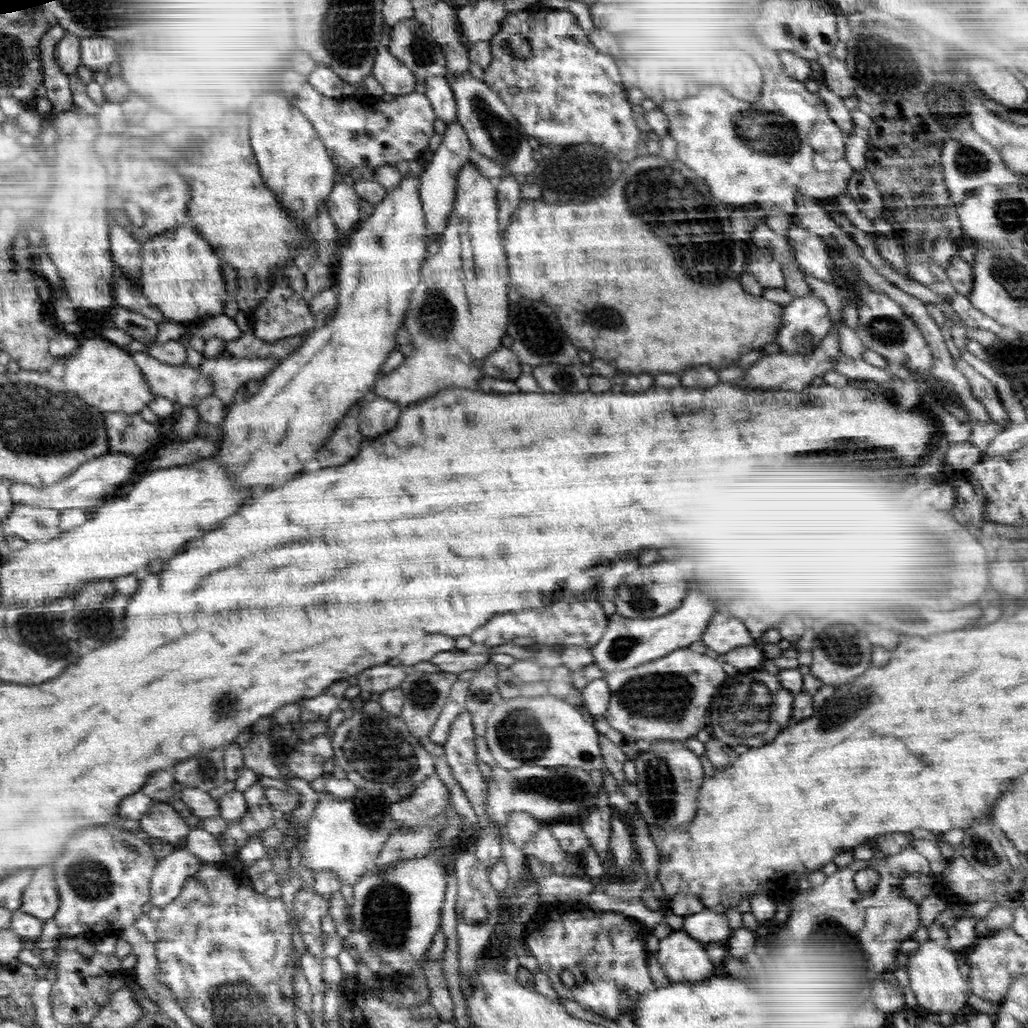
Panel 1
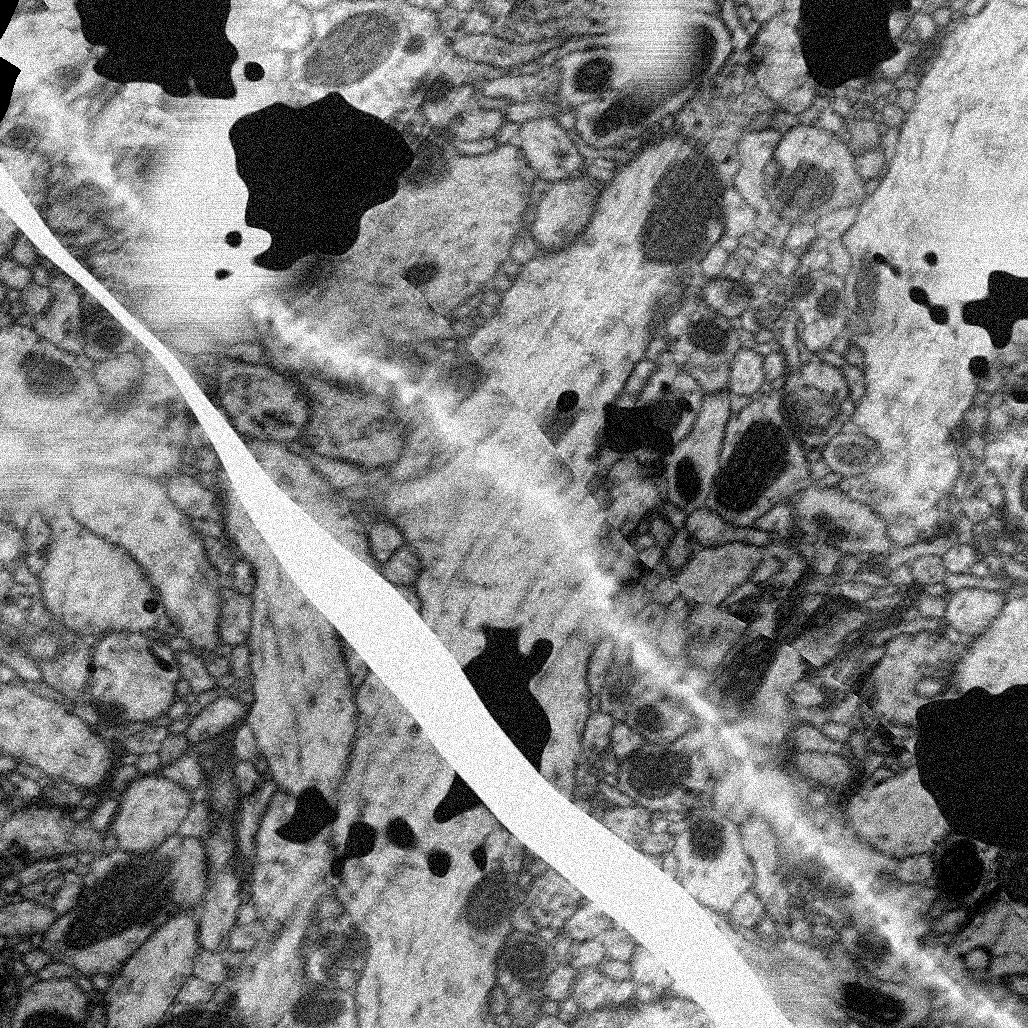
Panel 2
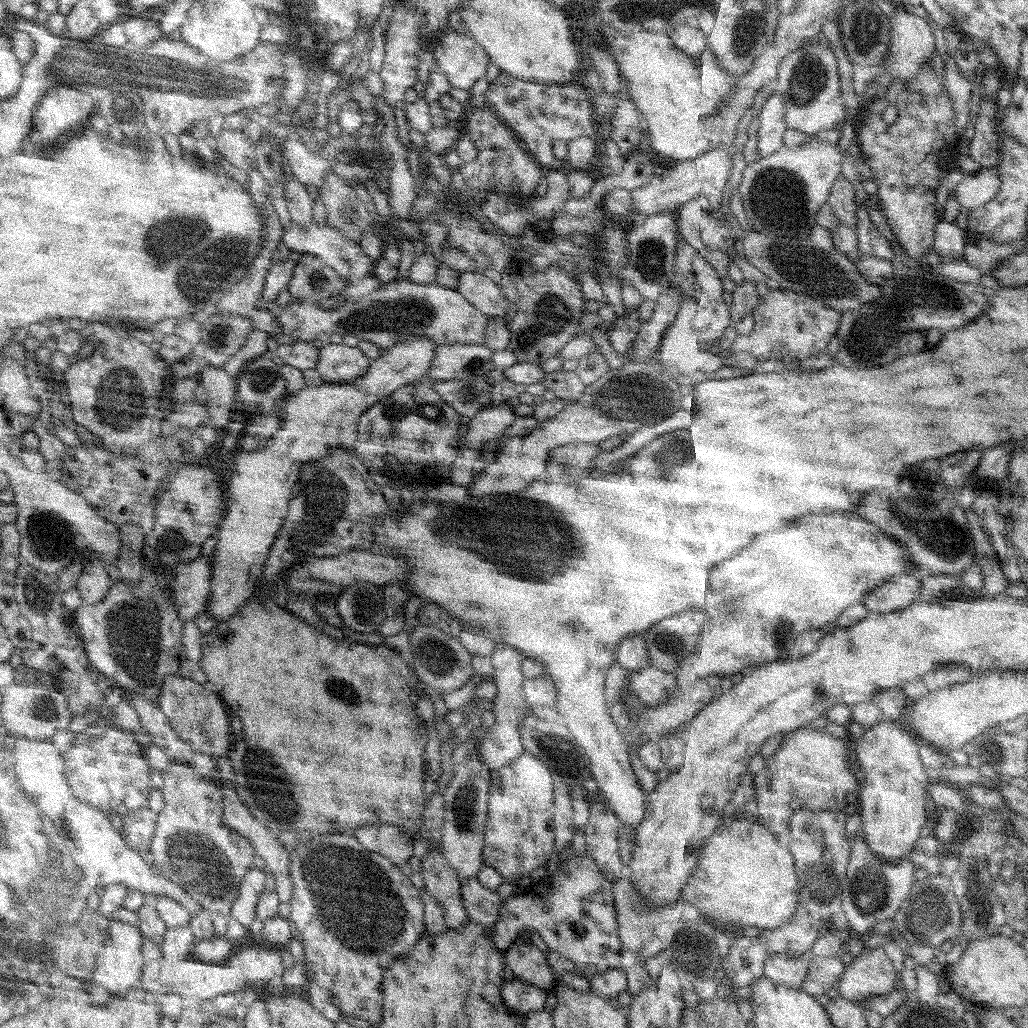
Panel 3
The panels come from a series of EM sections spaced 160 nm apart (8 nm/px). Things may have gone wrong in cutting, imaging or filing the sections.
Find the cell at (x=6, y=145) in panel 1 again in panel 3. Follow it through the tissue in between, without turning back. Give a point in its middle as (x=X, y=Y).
(x=996, y=972)

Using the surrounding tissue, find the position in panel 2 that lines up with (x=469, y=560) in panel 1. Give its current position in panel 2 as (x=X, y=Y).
(x=564, y=583)

